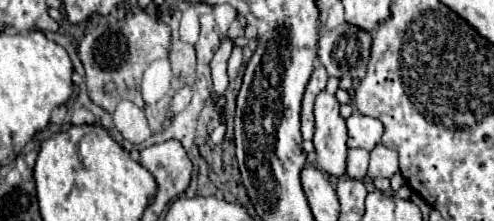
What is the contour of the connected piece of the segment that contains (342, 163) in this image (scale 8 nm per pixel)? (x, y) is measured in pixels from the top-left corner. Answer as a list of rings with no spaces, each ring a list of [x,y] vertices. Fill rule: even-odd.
[[[322,91],[314,105],[316,115],[316,163],[330,175],[342,177],[346,173],[346,121],[340,117],[340,103],[334,95]]]

